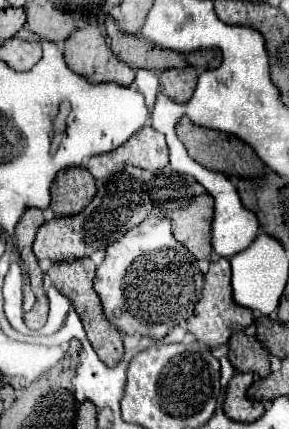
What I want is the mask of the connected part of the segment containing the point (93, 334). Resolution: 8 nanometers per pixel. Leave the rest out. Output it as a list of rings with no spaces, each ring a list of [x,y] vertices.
[[[75,259],[75,261],[65,261],[65,263],[53,263],[47,273],[49,273],[55,289],[61,291],[73,303],[73,307],[77,309],[77,313],[79,313],[79,317],[85,325],[87,337],[89,337],[93,349],[97,351],[99,359],[105,361],[107,367],[115,367],[115,363],[121,361],[121,357],[123,357],[123,335],[117,333],[117,329],[113,325],[109,325],[109,321],[103,315],[99,295],[93,291],[95,265],[91,267],[89,259]]]

